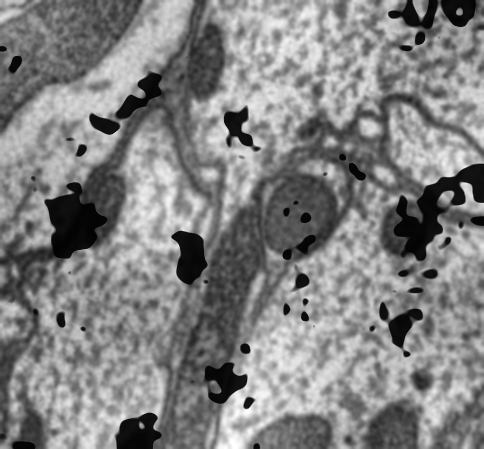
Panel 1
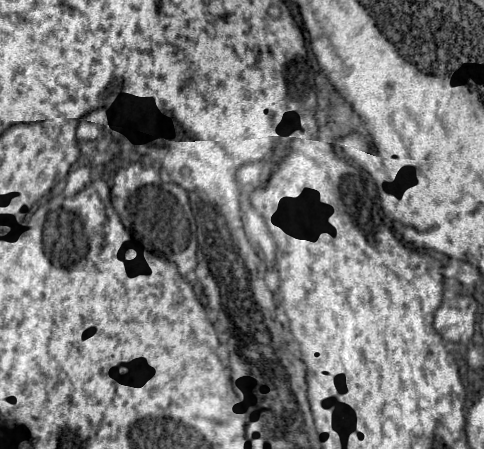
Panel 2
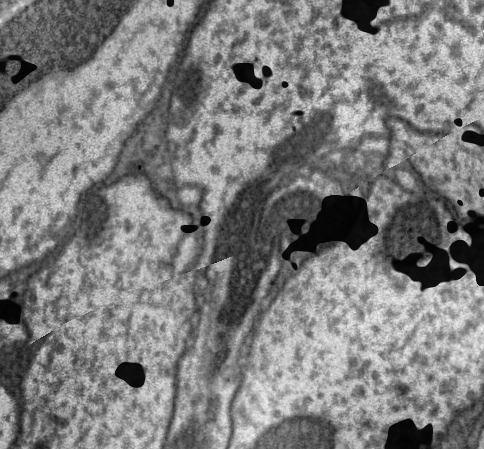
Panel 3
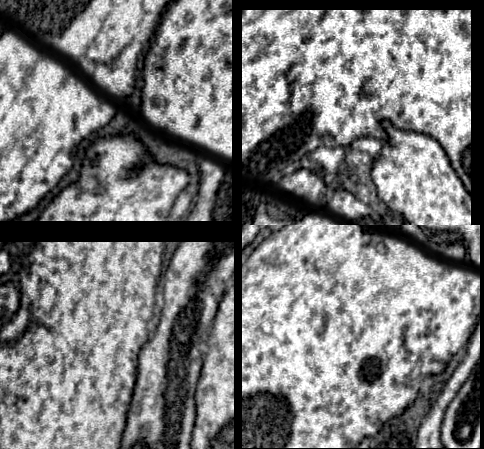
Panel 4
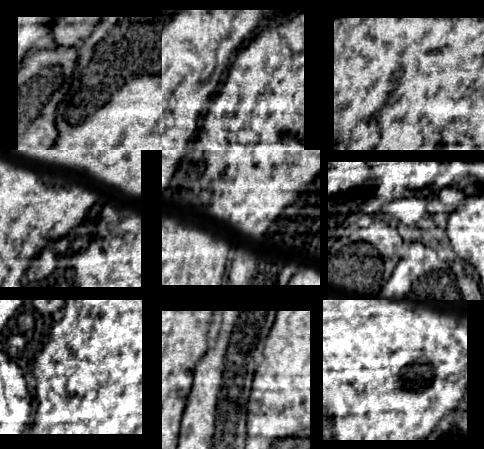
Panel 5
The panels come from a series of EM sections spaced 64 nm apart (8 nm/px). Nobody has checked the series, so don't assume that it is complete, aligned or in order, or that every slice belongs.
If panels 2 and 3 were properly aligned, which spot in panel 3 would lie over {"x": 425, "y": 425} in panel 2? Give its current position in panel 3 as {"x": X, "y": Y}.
{"x": 59, "y": 414}

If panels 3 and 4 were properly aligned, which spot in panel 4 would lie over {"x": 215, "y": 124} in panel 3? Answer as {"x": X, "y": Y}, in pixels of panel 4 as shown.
{"x": 193, "y": 106}

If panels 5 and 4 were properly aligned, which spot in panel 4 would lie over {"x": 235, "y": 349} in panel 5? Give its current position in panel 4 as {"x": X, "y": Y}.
{"x": 177, "y": 343}

